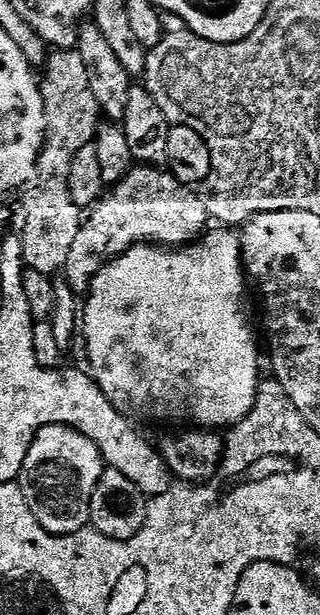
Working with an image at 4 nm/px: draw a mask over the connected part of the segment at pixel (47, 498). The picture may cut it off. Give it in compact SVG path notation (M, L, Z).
M69 426L43 427L33 437L27 460L23 460L21 469L27 504L43 502L43 506L33 514L35 520L43 518L49 512L51 518L47 520L47 528L53 528L55 524L79 528L79 522L88 527L89 502L81 496L91 496L91 492L95 492L95 484L101 479L101 474L106 468L107 463L102 458L99 448L78 430Z

